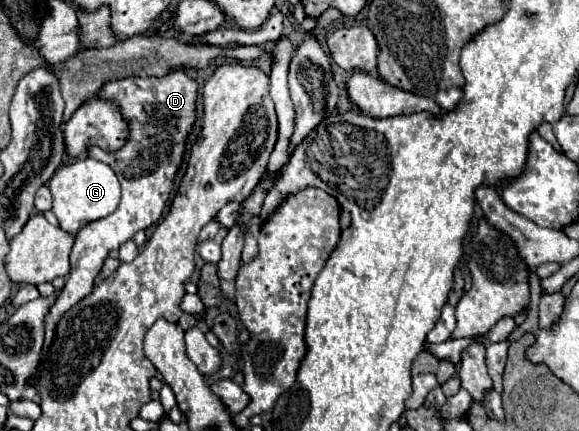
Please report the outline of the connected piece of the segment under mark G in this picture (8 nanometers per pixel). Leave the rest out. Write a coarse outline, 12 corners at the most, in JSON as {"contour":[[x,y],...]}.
{"contour":[[95,158],[59,168],[53,214],[65,232],[113,214],[111,166]]}

